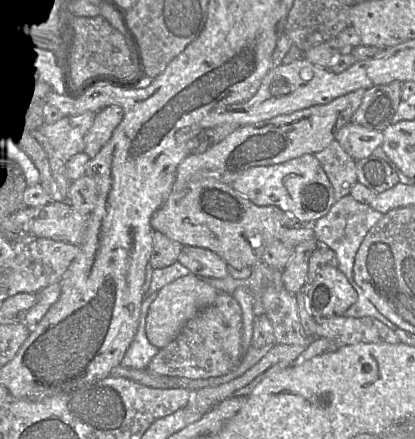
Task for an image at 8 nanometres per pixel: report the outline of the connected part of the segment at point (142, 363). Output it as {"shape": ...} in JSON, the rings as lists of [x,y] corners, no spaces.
{"shape":[[[153,293],[148,299],[143,300],[141,305],[139,324],[135,337],[130,344],[125,356],[122,359],[123,367],[132,369],[145,369],[150,360],[160,349],[153,346],[146,335],[146,316],[151,304],[157,298],[157,293]]]}

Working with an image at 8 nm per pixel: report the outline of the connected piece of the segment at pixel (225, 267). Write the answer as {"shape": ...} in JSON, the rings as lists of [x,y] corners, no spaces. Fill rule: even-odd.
{"shape":[[[183,246],[177,262],[198,277],[222,279],[229,274],[229,265],[215,252],[195,246]]]}

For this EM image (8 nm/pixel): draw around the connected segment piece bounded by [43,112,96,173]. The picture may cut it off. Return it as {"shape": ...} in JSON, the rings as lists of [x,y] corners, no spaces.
{"shape":[[[85,112],[52,125],[44,134],[43,149],[50,171],[54,165],[65,165],[77,153],[84,152],[84,136],[91,128],[96,113]]]}

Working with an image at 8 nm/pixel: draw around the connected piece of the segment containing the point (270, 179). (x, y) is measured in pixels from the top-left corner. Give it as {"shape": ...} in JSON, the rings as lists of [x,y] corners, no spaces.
{"shape":[[[305,154],[280,164],[251,167],[230,185],[257,206],[277,206],[305,224],[313,225],[336,202],[333,186],[313,154]]]}

